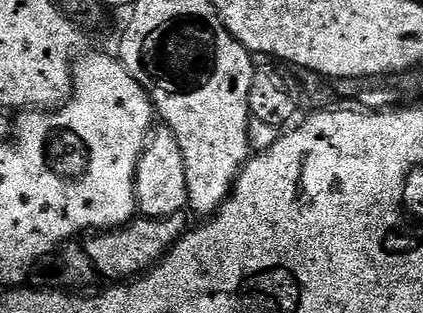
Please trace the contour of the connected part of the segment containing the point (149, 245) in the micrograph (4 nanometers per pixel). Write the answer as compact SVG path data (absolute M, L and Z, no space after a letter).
M185 211L162 219L134 218L123 227L104 233L93 233L84 240L83 249L97 270L98 276L105 281L132 281L156 267L170 249L181 240L187 230Z

